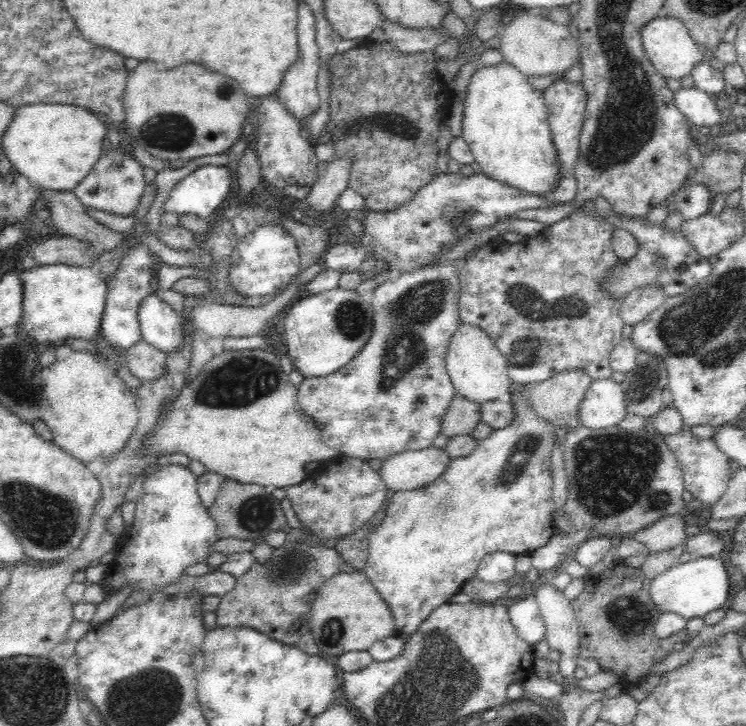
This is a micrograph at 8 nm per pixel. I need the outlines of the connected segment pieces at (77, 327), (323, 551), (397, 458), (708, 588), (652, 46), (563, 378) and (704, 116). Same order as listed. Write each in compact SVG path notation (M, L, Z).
M68 264L37 265L24 270L19 276L22 281L22 316L17 326L21 334L30 336L36 344L57 346L65 351L66 338L92 340L102 346L98 339L98 324L105 308L106 275L99 264L88 267Z
M299 533L288 537L279 548L274 548L270 562L264 565L255 562L248 572L236 579L234 588L221 596L220 605L214 611L216 627L250 628L287 646L297 646L300 636L311 632L308 618L320 588L329 578L340 572L343 563L344 559L338 555L336 549L327 548L307 534Z
M430 446L422 450L399 452L386 458L378 473L390 492L414 490L439 478L450 461L443 448Z
M717 557L692 558L684 563L676 562L668 570L651 579L649 588L652 602L660 612L676 612L688 620L704 617L710 612L725 608L728 600L728 567Z
M656 17L648 21L640 30L640 40L642 49L646 57L650 59L656 72L663 77L675 78L680 80L683 76L688 76L692 66L707 58L707 53L696 44L696 41L690 37L688 29L680 19L672 17Z
M581 368L564 370L564 372L554 374L542 382L527 384L523 394L527 396L530 407L534 413L538 414L538 417L550 421L556 427L568 426L573 429L578 426L580 402L582 402L584 394L593 380L591 374Z
M681 86L674 91L674 103L678 111L686 117L689 126L700 128L702 126L720 125L720 111L714 105L710 95L699 88Z

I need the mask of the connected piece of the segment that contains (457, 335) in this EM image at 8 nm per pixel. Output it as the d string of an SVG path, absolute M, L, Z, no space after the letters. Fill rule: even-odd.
M458 325L451 338L445 363L449 379L454 385L454 396L462 395L470 402L484 403L506 398L512 388L513 383L507 375L506 357L478 326Z

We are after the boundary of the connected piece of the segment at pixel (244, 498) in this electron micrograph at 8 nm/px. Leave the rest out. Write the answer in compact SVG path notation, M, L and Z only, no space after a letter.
M224 479L219 495L209 508L210 516L216 521L217 539L261 539L273 530L284 528L284 511L280 507L280 500L272 495L272 490L272 485L260 486Z

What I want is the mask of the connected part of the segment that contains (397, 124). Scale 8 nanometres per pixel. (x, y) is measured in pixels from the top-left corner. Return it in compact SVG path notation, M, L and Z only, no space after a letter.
M387 40L373 47L354 47L326 60L330 67L329 118L324 134L330 133L334 160L349 160L351 175L347 188L364 198L366 209L385 212L397 210L437 176L437 144L440 126L449 115L452 92L434 69L434 51L406 54Z

